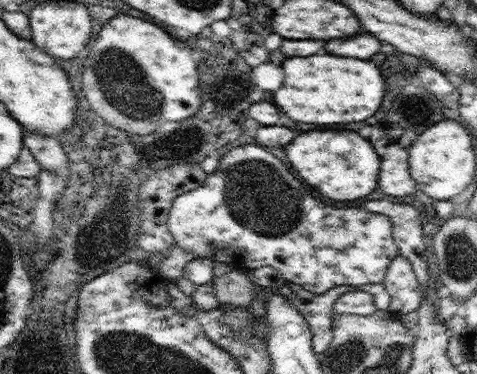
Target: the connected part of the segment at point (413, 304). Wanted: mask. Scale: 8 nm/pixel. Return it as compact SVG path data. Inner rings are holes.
M397 255L390 262L382 284L391 297L390 311L403 315L410 311L417 311L420 307L423 291L412 264L409 259L406 259L406 256Z

